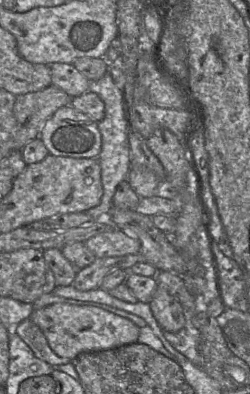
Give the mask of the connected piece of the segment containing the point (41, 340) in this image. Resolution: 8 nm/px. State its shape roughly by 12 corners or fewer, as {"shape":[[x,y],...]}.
{"shape":[[30,319],[17,335],[35,357],[51,366],[72,360],[54,353],[42,330]]}

